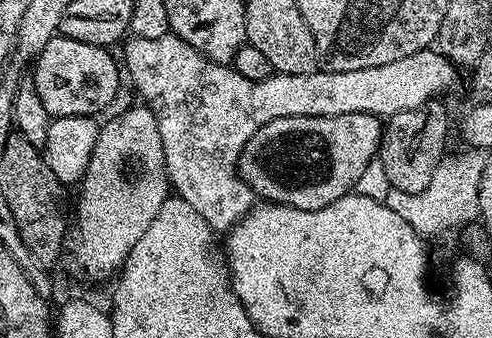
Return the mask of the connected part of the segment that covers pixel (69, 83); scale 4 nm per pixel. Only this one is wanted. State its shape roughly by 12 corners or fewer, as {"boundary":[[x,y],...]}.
{"boundary":[[55,34],[33,60],[52,117],[97,116],[118,95],[104,47]]}

